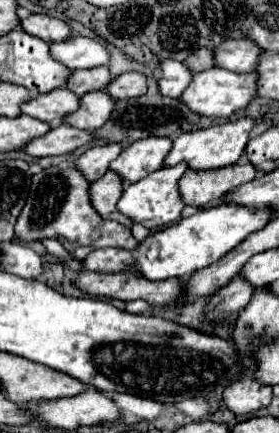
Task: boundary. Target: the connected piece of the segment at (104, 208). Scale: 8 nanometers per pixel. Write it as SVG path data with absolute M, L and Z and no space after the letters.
M113 170L105 172L99 180L91 184L89 192L91 192L91 204L101 214L101 218L117 220L127 228L133 226L133 220L129 220L129 216L121 216L121 212L117 212L117 200L121 200L123 192L123 180L121 176L117 176L117 172Z

